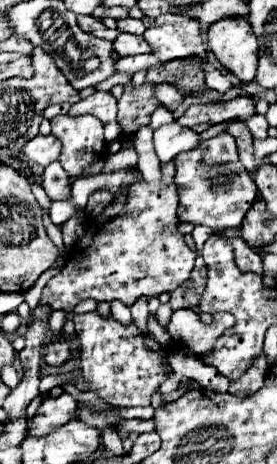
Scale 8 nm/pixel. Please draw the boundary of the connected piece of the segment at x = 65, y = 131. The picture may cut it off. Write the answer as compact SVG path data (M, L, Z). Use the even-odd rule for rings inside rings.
M59 115L51 121L51 127L51 133L63 143L59 163L71 177L79 177L107 153L103 141L103 123L93 115Z

